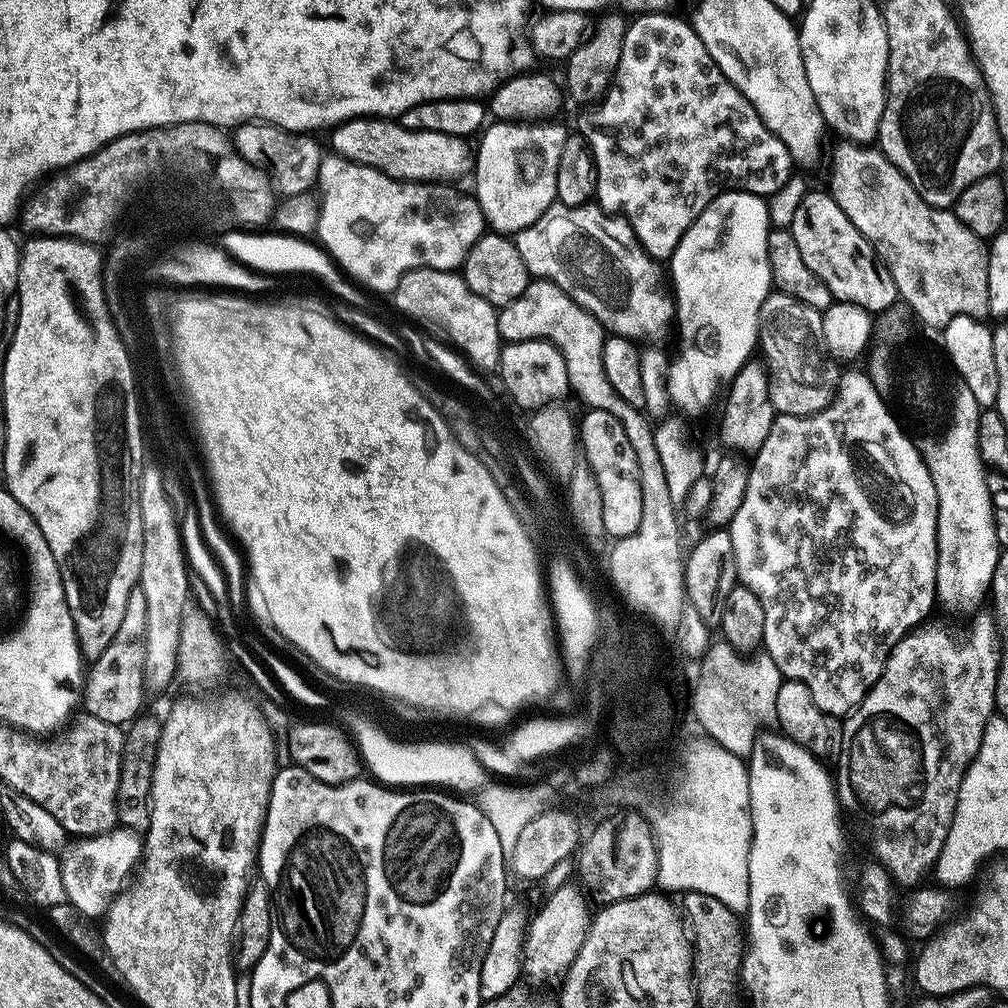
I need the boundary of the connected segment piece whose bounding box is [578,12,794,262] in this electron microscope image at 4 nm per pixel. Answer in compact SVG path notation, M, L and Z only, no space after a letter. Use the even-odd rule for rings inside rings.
M646 12L637 15L629 23L626 38L622 42L622 58L618 58L616 77L612 79L608 93L605 94L603 100L599 101L598 106L591 110L581 111L584 113L580 116L580 127L578 127L578 132L588 144L593 162L596 164L595 203L599 204L605 212L623 216L634 230L640 245L657 262L671 261L682 234L686 234L686 230L690 230L690 226L696 221L698 214L702 214L702 210L706 210L706 206L710 206L710 202L714 198L733 190L752 192L755 196L770 198L794 176L794 172L792 172L794 161L784 143L766 127L762 118L754 110L752 103L728 81L726 74L722 74L722 70L718 70L714 58L710 58L706 46L702 46L702 38L698 38L691 23L687 19L679 20L678 17L672 15L668 12Z

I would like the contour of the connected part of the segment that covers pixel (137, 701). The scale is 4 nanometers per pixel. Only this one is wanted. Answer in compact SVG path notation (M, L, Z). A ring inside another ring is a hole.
M138 586L130 590L122 623L114 634L114 642L102 650L96 660L91 661L86 679L82 684L82 708L87 715L102 718L102 722L127 726L141 715L140 706L146 697L144 666L146 654L146 594Z

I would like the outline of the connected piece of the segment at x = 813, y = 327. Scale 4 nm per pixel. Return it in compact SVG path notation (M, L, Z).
M773 291L762 302L758 352L768 374L770 402L777 414L812 416L832 401L838 371L828 355L822 334L822 314L817 308L806 306L785 292Z

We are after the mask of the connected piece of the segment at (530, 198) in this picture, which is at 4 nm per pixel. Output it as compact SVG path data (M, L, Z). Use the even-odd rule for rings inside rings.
M492 122L483 129L482 135L479 137L479 140L481 139L480 145L475 145L474 148L474 177L476 176L474 195L476 201L480 204L485 225L487 225L491 231L501 234L515 234L520 232L526 226L533 224L538 218L542 218L542 214L547 208L557 203L556 191L558 190L559 155L562 154L563 143L566 142L570 132L568 128L564 129L562 125L556 123L557 122Z

